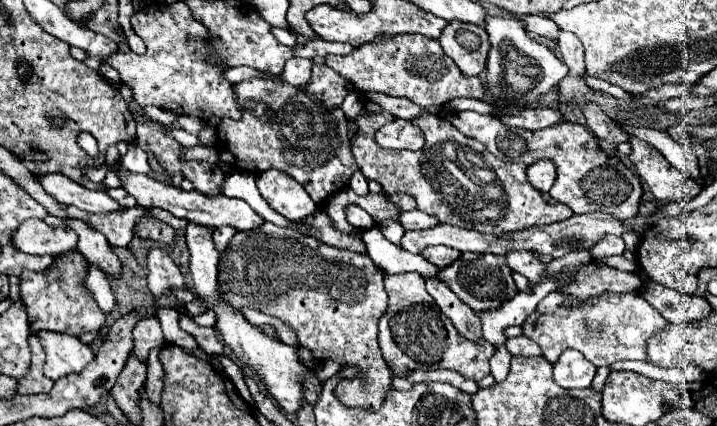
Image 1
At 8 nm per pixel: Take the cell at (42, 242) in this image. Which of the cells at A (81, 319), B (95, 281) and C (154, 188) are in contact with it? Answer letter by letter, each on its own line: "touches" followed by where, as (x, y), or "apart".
A: touches (64, 251)
B: apart
C: apart

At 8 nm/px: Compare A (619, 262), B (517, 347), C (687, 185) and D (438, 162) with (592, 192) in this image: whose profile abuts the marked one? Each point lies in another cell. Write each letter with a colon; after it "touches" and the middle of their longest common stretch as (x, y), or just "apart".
A: apart
B: apart
C: touches (640, 180)
D: touches (485, 146)

